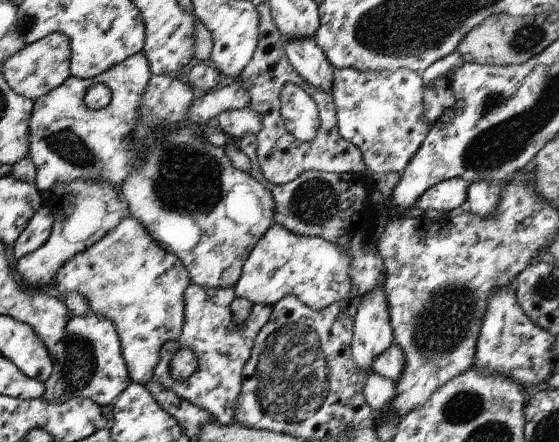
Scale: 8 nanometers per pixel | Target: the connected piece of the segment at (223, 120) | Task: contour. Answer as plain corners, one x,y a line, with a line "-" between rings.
247,107
219,112
214,121
234,141
243,137
243,134
256,135
261,127
260,116

